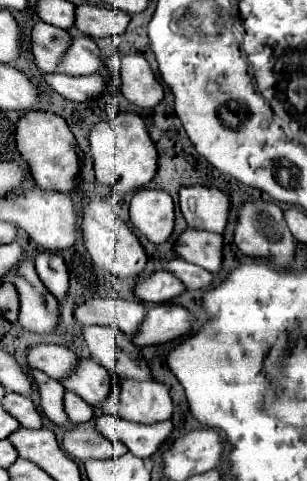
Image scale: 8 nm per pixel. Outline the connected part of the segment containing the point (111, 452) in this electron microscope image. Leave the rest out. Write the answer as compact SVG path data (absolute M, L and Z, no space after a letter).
M78 424L72 430L64 434L62 448L76 460L88 460L88 458L116 458L122 456L126 450L124 446L116 442L108 442L102 434L96 434L96 428L92 424Z

